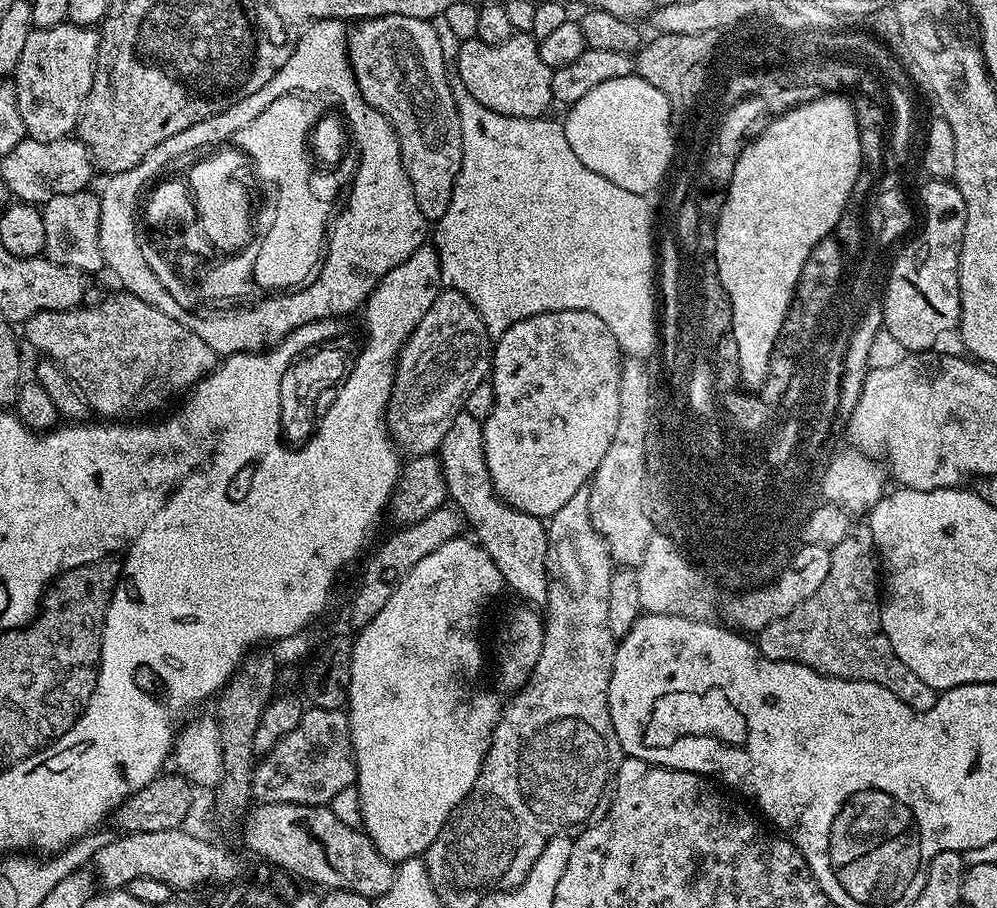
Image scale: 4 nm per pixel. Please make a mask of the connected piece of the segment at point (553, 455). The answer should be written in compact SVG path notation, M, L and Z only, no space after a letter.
M562 310L561 312L538 311L530 317L524 317L495 341L490 352L490 383L493 390L492 408L488 417L482 421L484 425L484 449L486 450L486 466L490 470L492 485L496 495L512 507L522 510L531 516L551 518L573 494L578 494L591 481L592 475L602 466L602 458L606 458L606 450L610 446L610 438L614 438L614 430L618 430L618 410L620 409L620 366L622 353L620 343L610 334L610 326L598 318L598 314L590 314L586 310Z

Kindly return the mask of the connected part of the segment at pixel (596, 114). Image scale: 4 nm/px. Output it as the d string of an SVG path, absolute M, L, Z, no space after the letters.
M635 74L610 78L594 86L594 90L586 90L567 112L568 117L562 120L566 142L570 142L570 150L578 154L578 162L582 162L586 170L594 170L594 174L602 174L606 182L614 182L614 186L622 186L622 190L630 190L639 196L653 193L652 184L660 180L660 172L664 172L664 164L668 164L670 102L662 90L654 90L650 82Z

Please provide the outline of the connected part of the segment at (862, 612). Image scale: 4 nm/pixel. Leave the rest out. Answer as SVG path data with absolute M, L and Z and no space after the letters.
M853 527L848 536L831 549L830 574L826 574L826 582L822 582L818 591L810 594L802 606L790 610L786 618L767 624L758 634L758 647L766 658L805 664L822 676L874 682L890 690L890 694L906 702L906 706L915 712L921 712L934 706L938 692L926 686L910 666L902 663L902 658L894 654L882 630L882 588L878 583L877 569L875 572L868 565L871 544L870 529Z

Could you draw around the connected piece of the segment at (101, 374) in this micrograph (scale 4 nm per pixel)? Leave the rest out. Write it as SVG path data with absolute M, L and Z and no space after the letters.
M116 290L113 296L105 298L93 308L81 306L61 312L39 312L23 321L23 339L33 344L40 351L41 357L50 359L80 387L89 409L97 417L107 418L112 422L128 422L133 418L148 418L151 412L164 408L172 399L183 397L196 387L196 383L213 372L218 357L210 346L198 334L194 334L187 324L146 306L142 298L132 296L123 290Z

